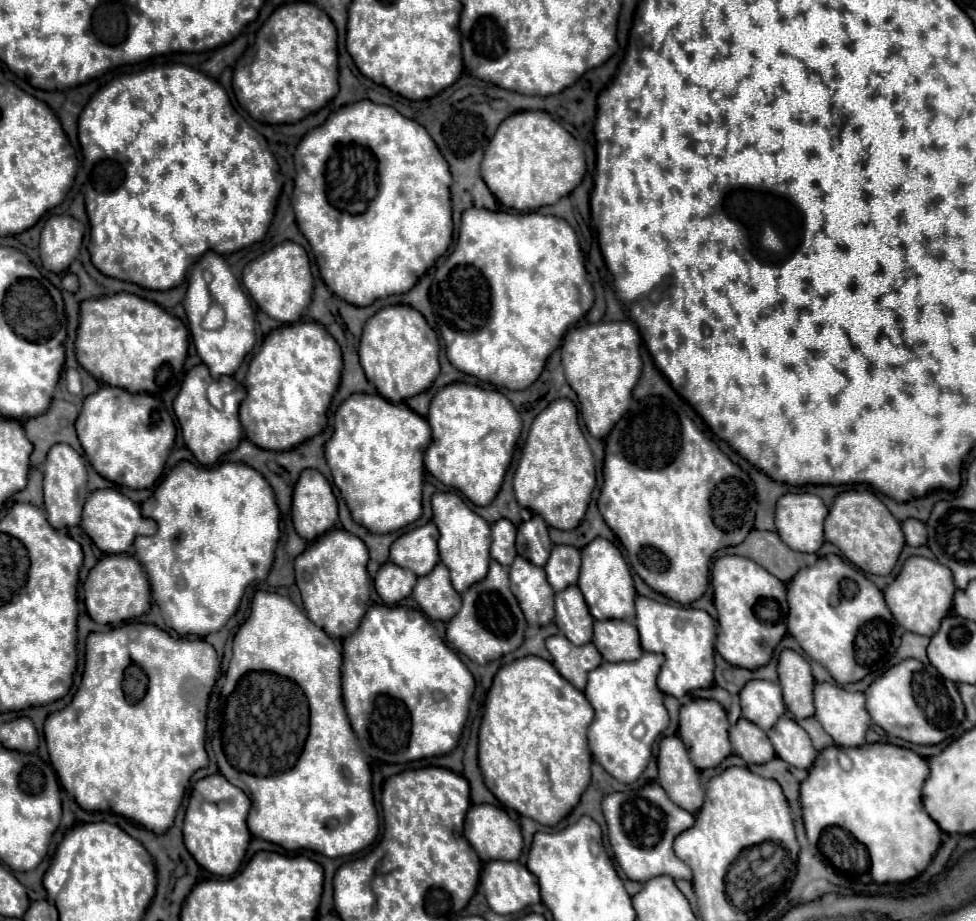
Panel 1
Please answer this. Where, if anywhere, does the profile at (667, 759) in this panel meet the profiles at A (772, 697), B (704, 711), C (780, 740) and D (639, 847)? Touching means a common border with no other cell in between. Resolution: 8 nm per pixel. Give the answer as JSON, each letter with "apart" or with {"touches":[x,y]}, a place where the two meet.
{"A":"apart","B":{"touches":[688,752]},"C":"apart","D":{"touches":[672,800]}}

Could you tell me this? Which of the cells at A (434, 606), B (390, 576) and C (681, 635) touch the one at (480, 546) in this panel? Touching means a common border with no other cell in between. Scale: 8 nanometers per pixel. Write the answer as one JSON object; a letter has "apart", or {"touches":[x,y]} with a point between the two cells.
{"A":{"touches":[450,578]},"B":"apart","C":"apart"}

